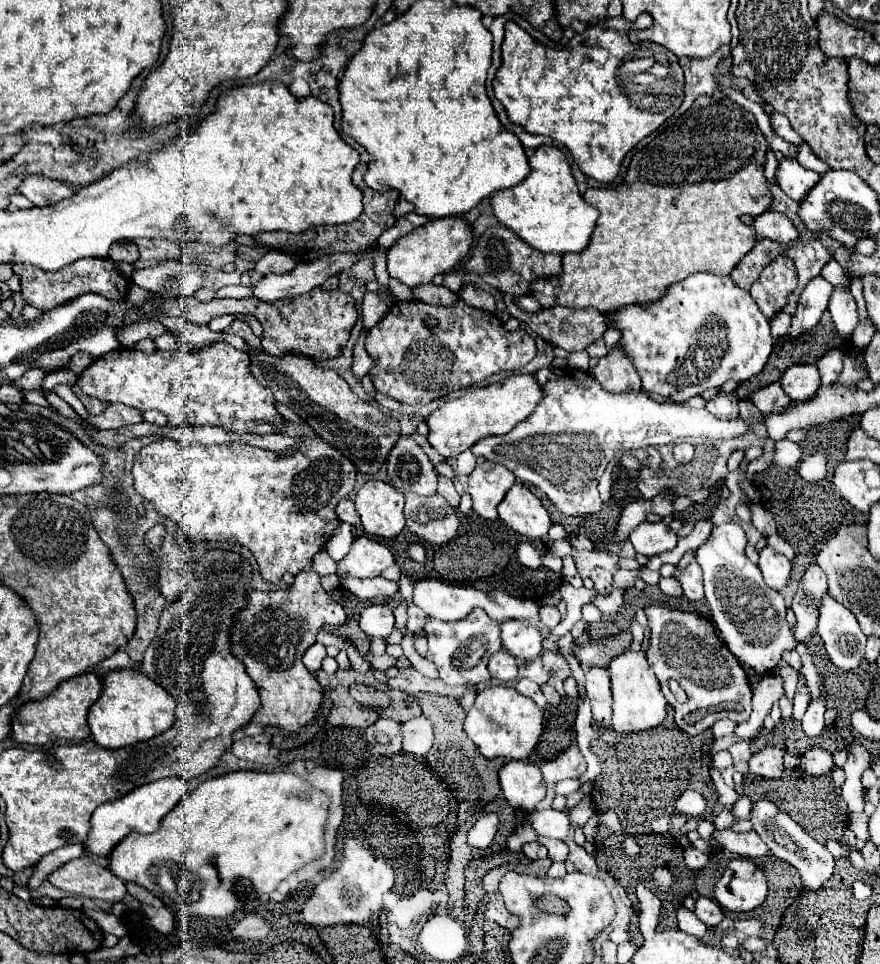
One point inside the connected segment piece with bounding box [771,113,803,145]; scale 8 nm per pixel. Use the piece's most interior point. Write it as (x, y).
(781, 125)

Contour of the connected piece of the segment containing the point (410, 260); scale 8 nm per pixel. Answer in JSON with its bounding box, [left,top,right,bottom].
[387,217,473,287]

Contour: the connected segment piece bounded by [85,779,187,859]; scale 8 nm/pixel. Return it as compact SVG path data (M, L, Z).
M161 779L161 781L153 781L149 785L141 785L141 787L133 789L129 795L123 795L121 799L115 799L115 801L109 801L109 803L97 807L97 811L91 817L91 831L85 841L87 853L107 859L109 853L113 851L113 847L121 839L125 839L131 831L139 831L139 833L157 831L159 821L185 797L185 793L187 793L187 787L181 779Z

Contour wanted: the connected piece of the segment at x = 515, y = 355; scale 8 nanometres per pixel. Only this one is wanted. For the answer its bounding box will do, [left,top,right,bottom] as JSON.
[365,299,535,405]

